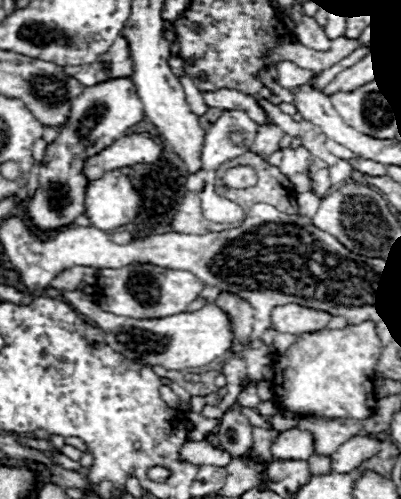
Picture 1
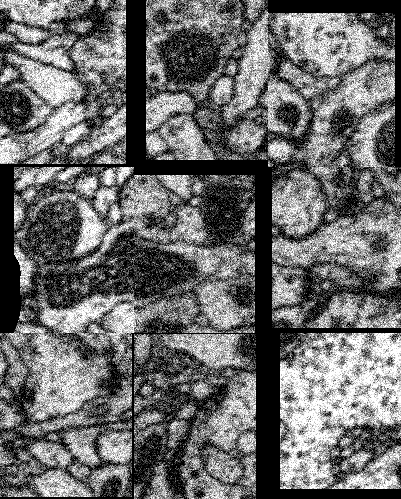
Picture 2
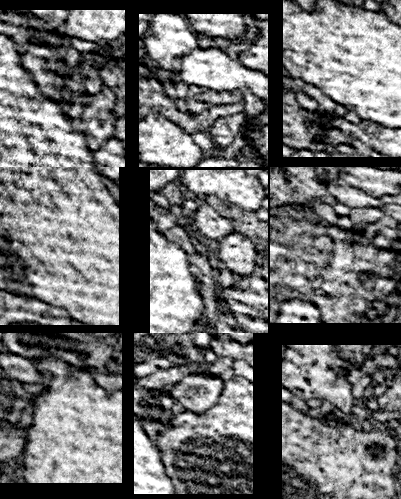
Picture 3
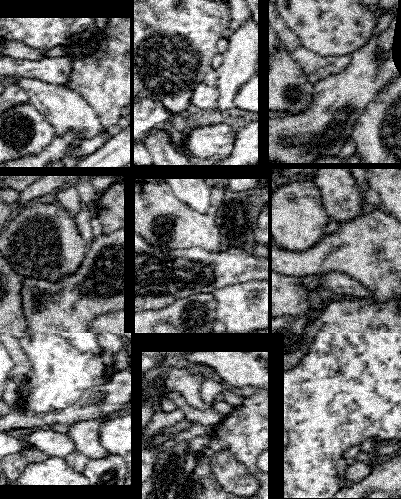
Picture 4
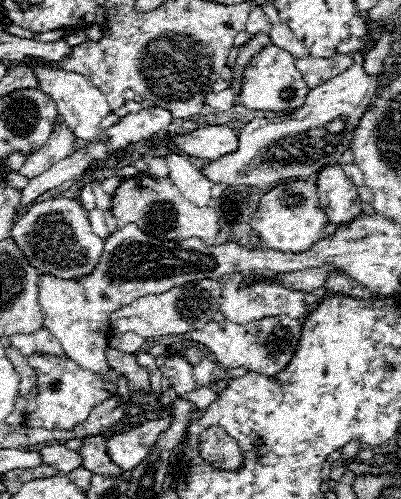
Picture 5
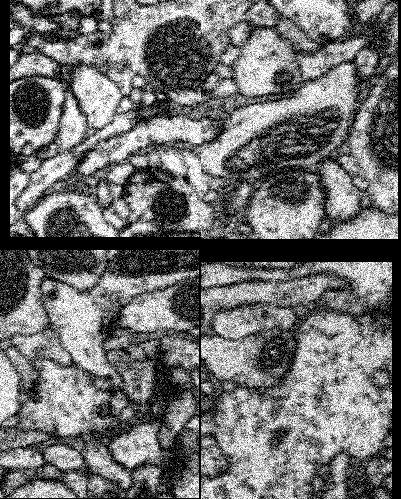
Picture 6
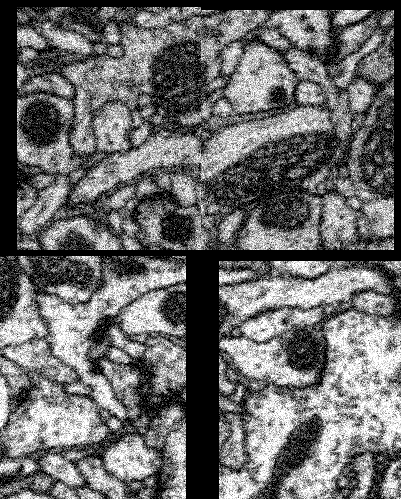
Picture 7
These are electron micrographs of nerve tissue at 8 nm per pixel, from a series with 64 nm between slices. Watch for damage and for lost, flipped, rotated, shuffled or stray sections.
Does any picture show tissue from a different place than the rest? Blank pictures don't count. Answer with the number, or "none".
3

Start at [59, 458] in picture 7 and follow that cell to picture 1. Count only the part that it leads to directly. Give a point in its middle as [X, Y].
[349, 456]

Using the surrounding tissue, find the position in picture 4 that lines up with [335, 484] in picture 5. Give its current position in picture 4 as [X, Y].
[351, 482]

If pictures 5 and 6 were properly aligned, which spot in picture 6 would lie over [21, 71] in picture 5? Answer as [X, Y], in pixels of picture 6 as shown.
[31, 58]

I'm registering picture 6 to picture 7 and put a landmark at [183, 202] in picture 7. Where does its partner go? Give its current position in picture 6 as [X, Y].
[176, 183]

